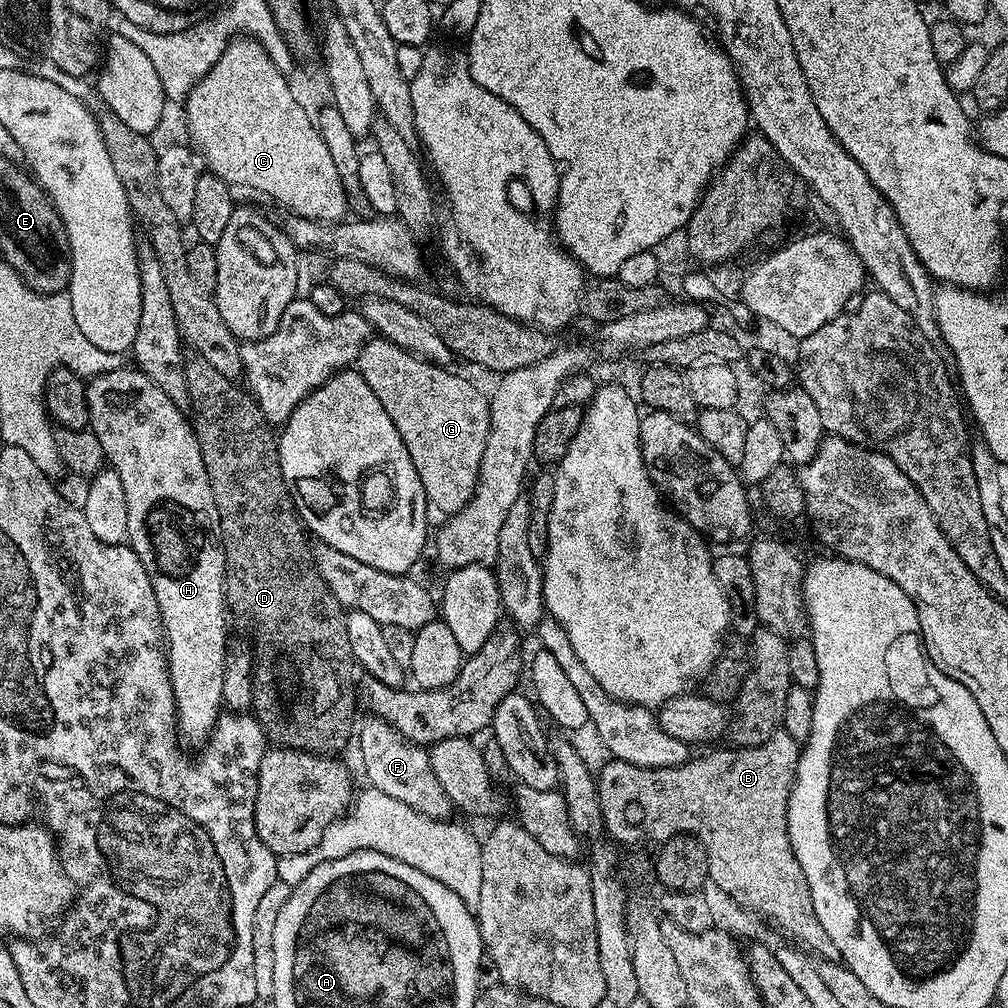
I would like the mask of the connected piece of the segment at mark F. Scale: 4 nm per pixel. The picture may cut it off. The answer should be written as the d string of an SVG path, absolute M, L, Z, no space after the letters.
M368 718L362 724L358 728L358 740L360 736L360 760L364 763L365 774L368 775L367 783L382 794L390 794L390 798L398 798L398 802L406 802L406 806L430 818L449 819L454 812L452 802L442 790L438 778L434 778L428 752L402 738L398 730L394 730L384 720Z

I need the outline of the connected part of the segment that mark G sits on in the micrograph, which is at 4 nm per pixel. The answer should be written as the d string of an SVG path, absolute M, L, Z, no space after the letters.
M373 338L364 345L355 367L402 434L429 505L443 514L461 512L476 492L490 430L489 397L470 381L448 372L452 370L430 364L383 338Z

